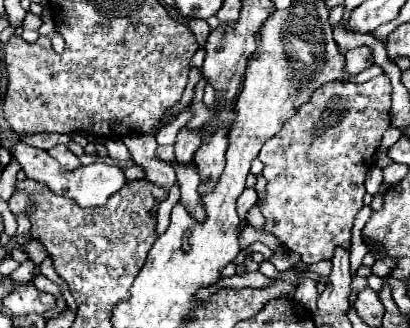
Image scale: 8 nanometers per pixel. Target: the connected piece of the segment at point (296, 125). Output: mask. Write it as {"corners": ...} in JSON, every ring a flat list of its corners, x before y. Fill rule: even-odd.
{"corners":[[379,75,363,85,325,83,311,95,309,103,301,105,285,127,263,145,259,159,265,165,263,175,267,179,267,187,265,197,257,201,257,205,265,217,265,229,273,233,287,249,299,253,303,263,309,265,331,259,337,247,351,247,353,219,363,207,363,181,373,163,373,155,379,149,381,137,389,129,389,109,391,83,387,75]]}

